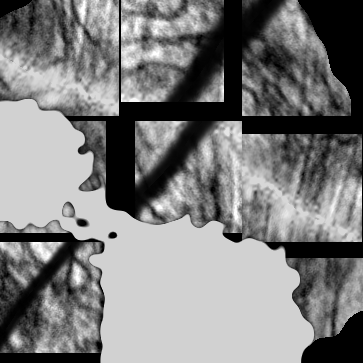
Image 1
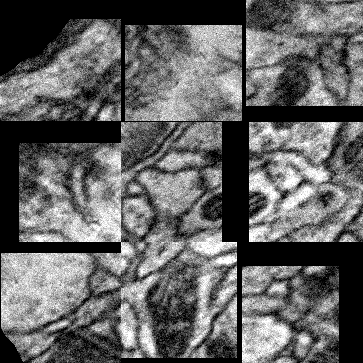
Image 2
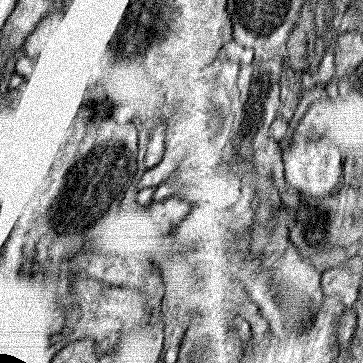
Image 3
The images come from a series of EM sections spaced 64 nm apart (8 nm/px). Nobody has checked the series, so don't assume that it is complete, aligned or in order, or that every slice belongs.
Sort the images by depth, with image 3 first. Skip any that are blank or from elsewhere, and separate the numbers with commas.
3, 1, 2

